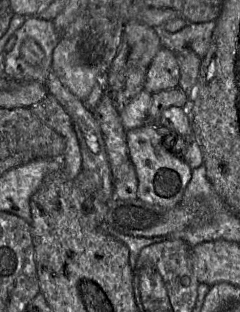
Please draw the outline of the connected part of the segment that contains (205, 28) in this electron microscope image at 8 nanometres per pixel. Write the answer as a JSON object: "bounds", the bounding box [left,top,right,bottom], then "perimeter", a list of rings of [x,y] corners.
{"bounds":[156,21,215,58],"perimeter":[[[215,21],[204,23],[187,23],[181,30],[167,32],[162,27],[156,28],[162,47],[174,53],[190,48],[200,58],[204,57],[211,41]]]}

